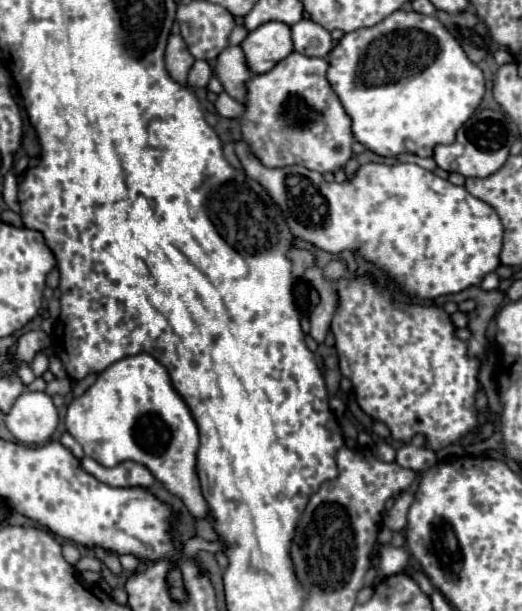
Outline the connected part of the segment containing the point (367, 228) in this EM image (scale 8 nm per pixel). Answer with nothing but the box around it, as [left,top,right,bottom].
[236,141,502,299]

